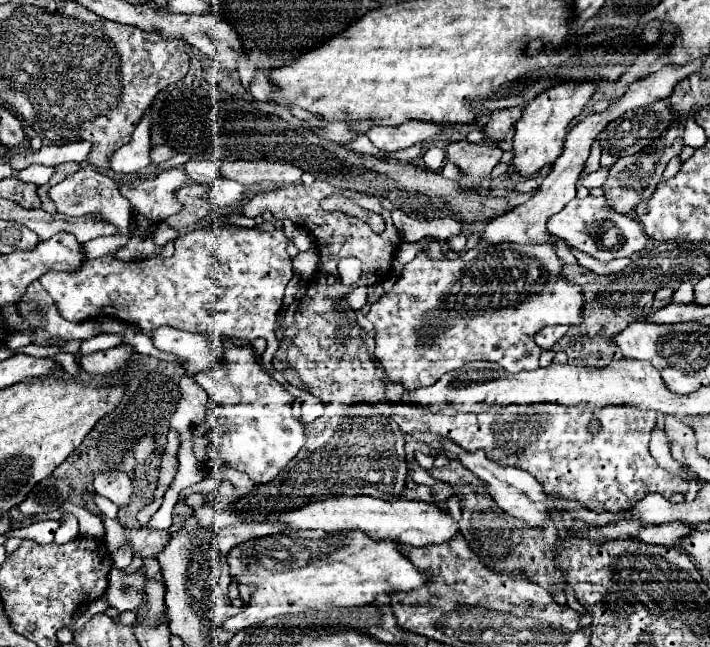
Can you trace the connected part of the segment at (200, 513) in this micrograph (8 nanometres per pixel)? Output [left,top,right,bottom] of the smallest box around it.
[194,507,218,527]

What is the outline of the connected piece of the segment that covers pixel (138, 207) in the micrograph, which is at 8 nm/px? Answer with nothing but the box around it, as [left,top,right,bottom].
[120,169,188,223]

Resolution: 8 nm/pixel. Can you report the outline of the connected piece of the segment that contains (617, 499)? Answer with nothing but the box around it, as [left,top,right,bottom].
[388,403,690,513]

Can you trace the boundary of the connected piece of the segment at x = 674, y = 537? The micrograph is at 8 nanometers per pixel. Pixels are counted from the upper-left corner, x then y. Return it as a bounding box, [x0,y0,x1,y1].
[636,523,690,547]

